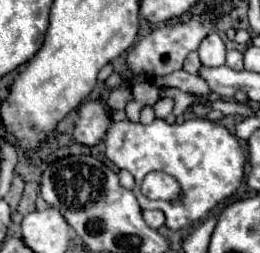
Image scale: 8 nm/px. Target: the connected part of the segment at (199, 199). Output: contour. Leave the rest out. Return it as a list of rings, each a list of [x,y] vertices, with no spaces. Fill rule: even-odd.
[[[128,119],[114,121],[106,133],[106,157],[120,169],[128,169],[134,175],[134,195],[142,209],[160,209],[166,215],[166,227],[182,229],[210,215],[210,211],[242,183],[244,153],[234,135],[214,121],[190,119],[184,123],[166,123],[154,119],[150,125],[132,123]],[[150,171],[168,171],[180,183],[180,195],[176,201],[154,201],[140,193],[140,183]]]

